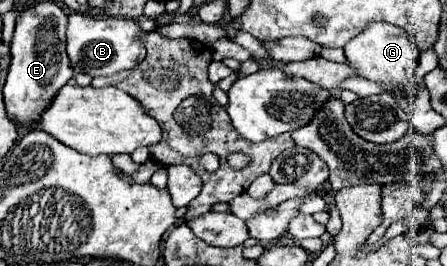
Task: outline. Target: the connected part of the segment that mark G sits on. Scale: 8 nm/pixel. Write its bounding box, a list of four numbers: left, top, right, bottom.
[345,22,419,94]

